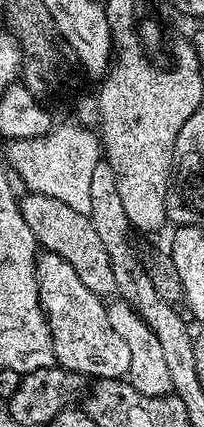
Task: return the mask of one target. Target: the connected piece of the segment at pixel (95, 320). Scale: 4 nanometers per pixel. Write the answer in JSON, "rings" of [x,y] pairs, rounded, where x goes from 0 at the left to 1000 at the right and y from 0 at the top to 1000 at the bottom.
{"rings":[[[206,593],[181,607],[181,672],[201,696],[201,724],[240,752],[260,799],[260,836],[275,855],[319,867],[363,867],[456,885],[593,885],[632,874],[642,822],[623,803],[544,768],[525,749],[520,710],[500,691],[446,684],[387,656],[387,644],[309,600]]]}

